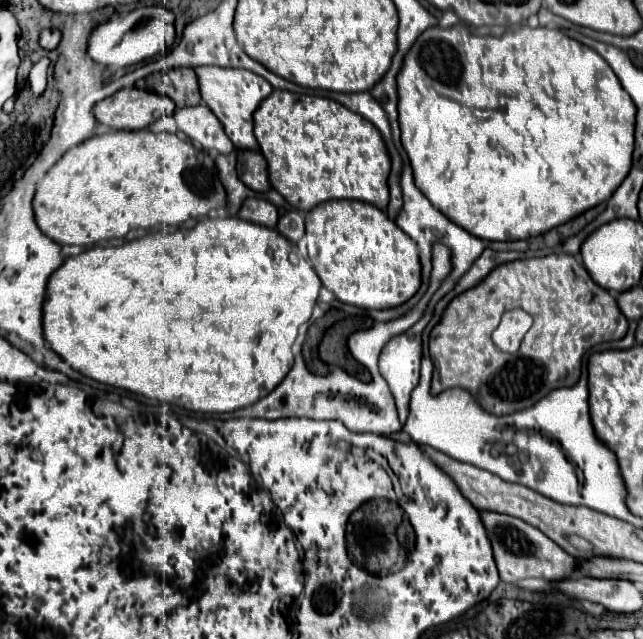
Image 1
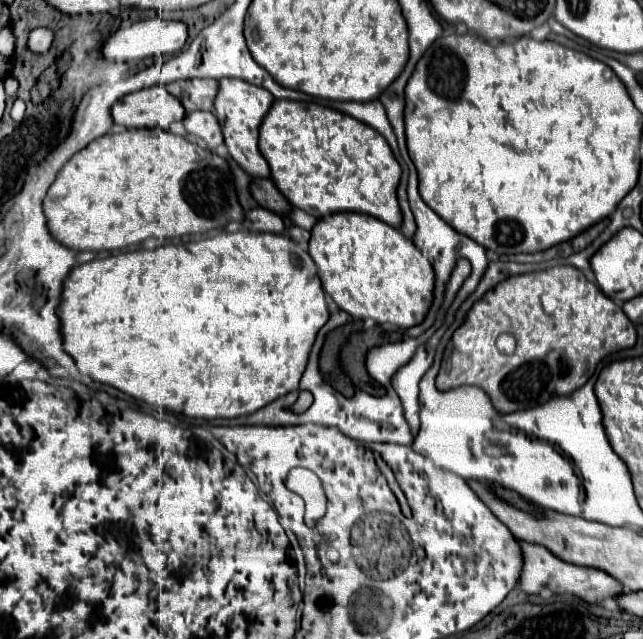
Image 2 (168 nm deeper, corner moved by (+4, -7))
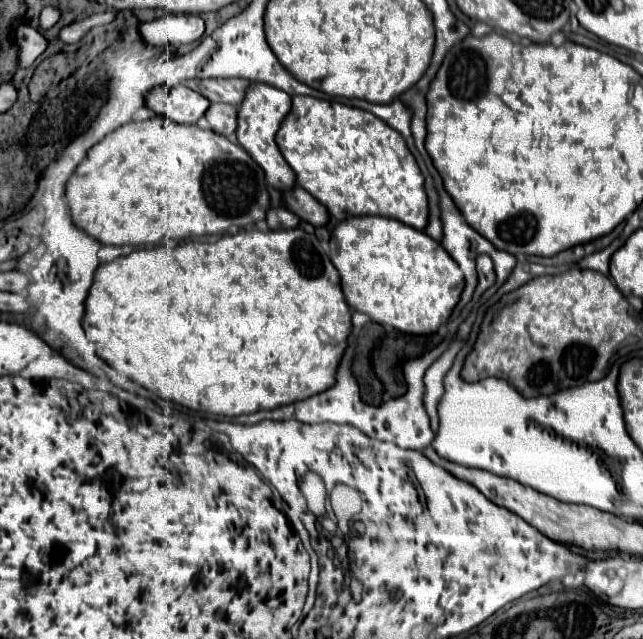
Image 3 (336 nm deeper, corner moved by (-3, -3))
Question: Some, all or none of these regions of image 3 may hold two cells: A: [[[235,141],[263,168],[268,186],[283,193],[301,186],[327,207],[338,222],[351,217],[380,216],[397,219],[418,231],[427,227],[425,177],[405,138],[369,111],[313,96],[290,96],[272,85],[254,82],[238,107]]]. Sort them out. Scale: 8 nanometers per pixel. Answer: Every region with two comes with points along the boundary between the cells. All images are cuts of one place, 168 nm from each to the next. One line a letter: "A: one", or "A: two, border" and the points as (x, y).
A: two, border (292, 96), (290, 109), (278, 128), (275, 142), (284, 160), (292, 168), (297, 185)

